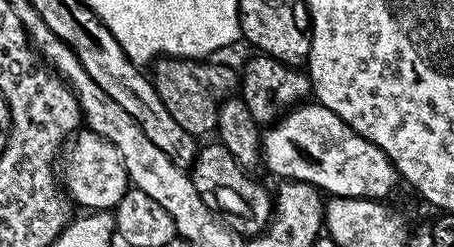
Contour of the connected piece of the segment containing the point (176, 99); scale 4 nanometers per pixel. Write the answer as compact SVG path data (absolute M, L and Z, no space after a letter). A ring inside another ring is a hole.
M162 57L151 67L153 87L159 93L163 105L167 105L167 113L171 113L171 117L175 117L175 121L179 121L179 126L187 129L187 133L198 137L212 136L216 132L221 104L239 87L236 70L213 62L217 61Z

